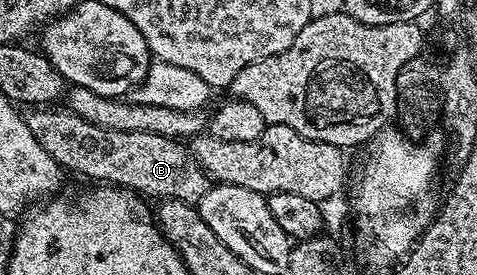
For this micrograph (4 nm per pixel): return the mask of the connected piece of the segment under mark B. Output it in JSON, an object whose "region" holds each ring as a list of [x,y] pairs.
{"region":[[[37,106],[32,109],[33,113],[25,116],[27,126],[31,134],[55,158],[55,162],[61,164],[62,169],[73,172],[79,172],[83,176],[91,176],[97,180],[95,182],[104,182],[109,186],[120,186],[125,190],[132,190],[138,194],[144,194],[146,197],[157,196],[161,200],[182,200],[184,204],[194,206],[200,205],[203,194],[207,194],[211,187],[211,177],[201,163],[193,157],[192,151],[185,148],[184,143],[176,139],[151,134],[150,132],[124,132],[123,130],[111,130],[103,126],[95,126],[83,118],[79,118],[71,110],[57,108],[59,106]]]}

